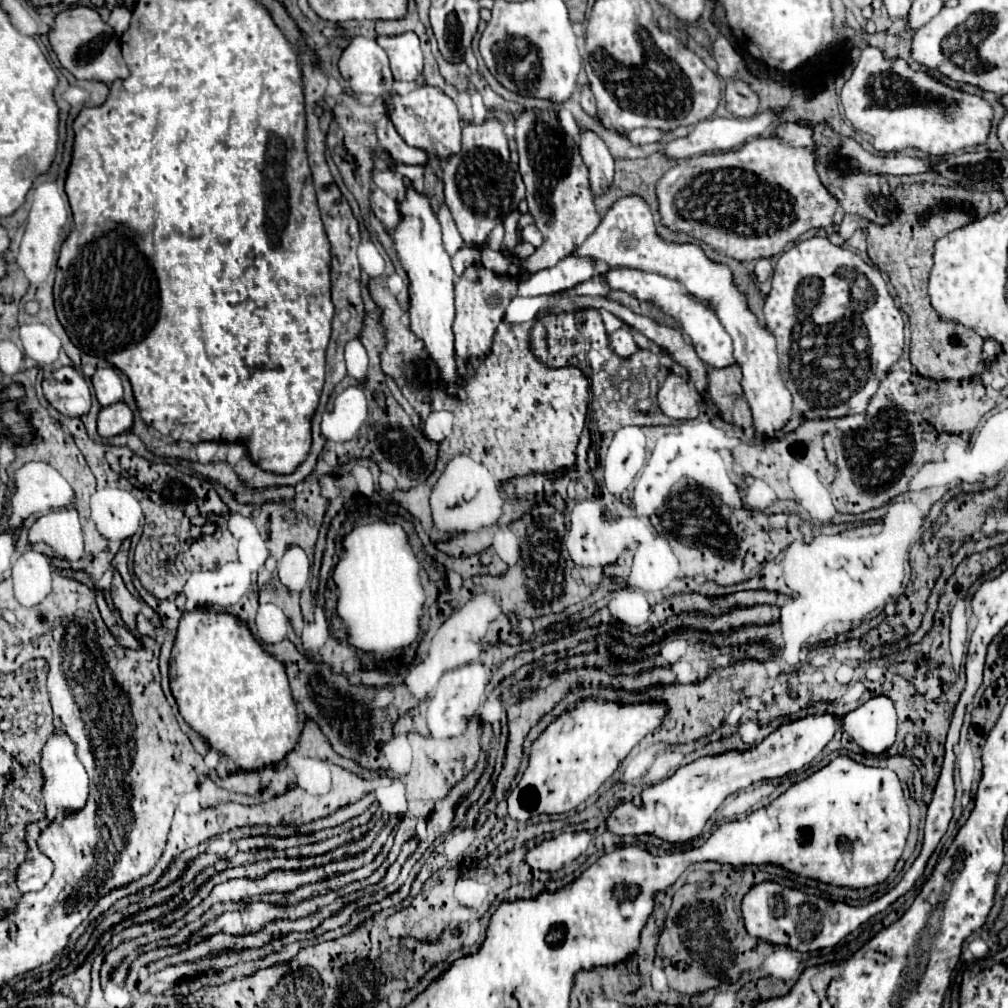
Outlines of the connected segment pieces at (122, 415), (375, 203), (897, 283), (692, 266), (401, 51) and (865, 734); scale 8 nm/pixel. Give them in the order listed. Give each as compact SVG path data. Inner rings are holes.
M124 402L102 408L98 414L98 434L102 438L112 438L132 428L132 412Z
M374 190L374 194L372 194L372 212L386 226L388 232L392 232L402 220L398 202L394 202L386 194L382 194L382 190Z
M910 184L910 186L900 186L894 190L894 198L900 202L900 216L898 222L892 222L890 226L874 226L868 224L868 256L870 260L888 274L892 286L898 292L900 298L900 308L908 314L910 318L910 332L912 332L912 344L910 344L910 360L918 374L932 378L932 380L964 380L964 378L974 378L978 376L978 368L982 364L982 338L974 334L974 330L966 330L964 326L958 326L954 322L942 322L938 314L934 314L934 308L930 306L930 296L928 296L928 274L932 266L932 252L934 252L934 242L942 236L948 234L950 230L956 230L958 226L964 226L966 222L984 218L986 214L1000 210L1006 206L1006 198L1000 190L990 190L990 192L976 192L976 190L964 190L960 186L948 188L948 186L934 186L934 184Z
M638 196L620 198L606 214L598 230L574 252L574 256L590 256L602 260L610 266L628 266L644 272L654 272L672 280L682 282L682 286L696 298L708 300L734 340L734 358L742 370L742 388L752 410L752 420L756 434L760 438L774 436L792 418L792 394L788 392L784 378L778 368L776 342L766 328L758 324L758 318L748 310L746 296L734 286L732 272L724 264L708 260L700 246L696 244L670 244L664 242L654 228L652 212L648 204Z
M404 32L400 36L380 36L376 40L390 58L390 70L394 74L394 80L412 82L420 76L422 48L414 32Z
M878 696L846 714L844 728L852 740L870 754L886 752L896 738L896 710L890 698Z

